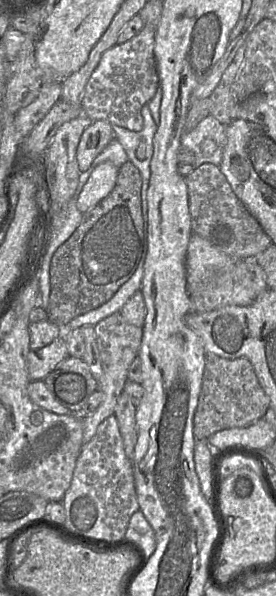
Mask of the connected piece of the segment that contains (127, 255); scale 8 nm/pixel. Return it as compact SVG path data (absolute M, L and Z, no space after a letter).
M131 161L122 164L112 192L83 213L76 230L53 254L46 312L57 326L106 303L137 269L143 251L141 188L139 170Z

